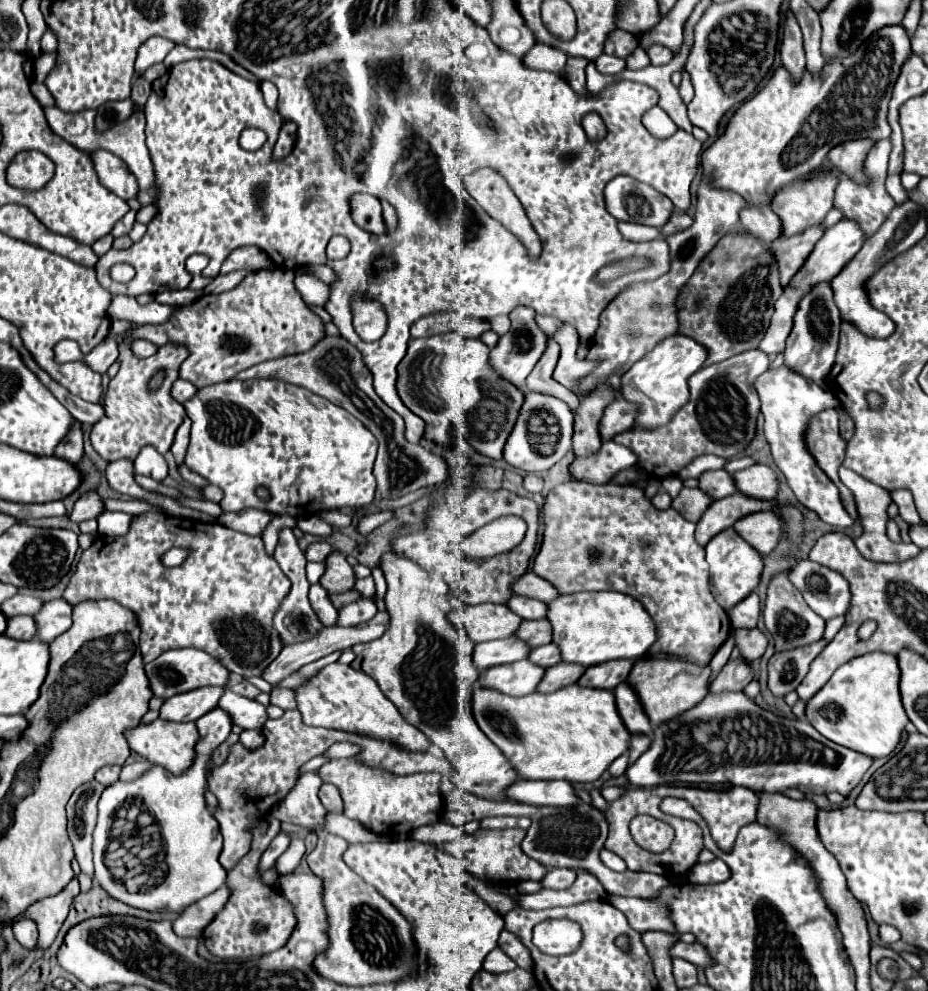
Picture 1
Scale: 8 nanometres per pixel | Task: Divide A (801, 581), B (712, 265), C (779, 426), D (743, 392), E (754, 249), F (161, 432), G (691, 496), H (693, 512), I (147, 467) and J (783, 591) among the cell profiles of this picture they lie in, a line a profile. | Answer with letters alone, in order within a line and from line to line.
A
B E
C
D
F
G H
I
J

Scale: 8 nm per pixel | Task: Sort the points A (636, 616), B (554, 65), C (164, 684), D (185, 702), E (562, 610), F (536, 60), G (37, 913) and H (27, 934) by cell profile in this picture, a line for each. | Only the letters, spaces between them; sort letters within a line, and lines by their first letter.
A E
B F
C
D
G
H

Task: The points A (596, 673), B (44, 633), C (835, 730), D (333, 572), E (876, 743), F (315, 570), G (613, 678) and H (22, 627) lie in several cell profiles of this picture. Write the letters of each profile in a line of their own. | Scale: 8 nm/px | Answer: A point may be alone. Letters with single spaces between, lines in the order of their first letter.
A G
B
C E
D
F
H

